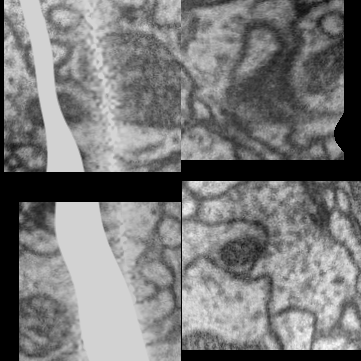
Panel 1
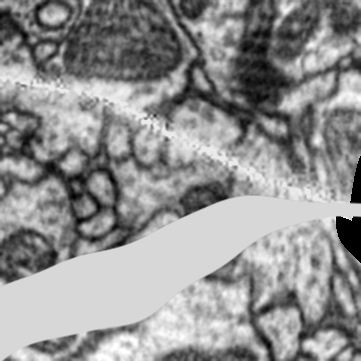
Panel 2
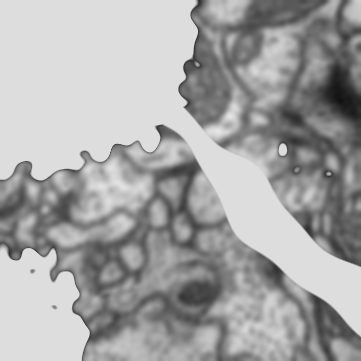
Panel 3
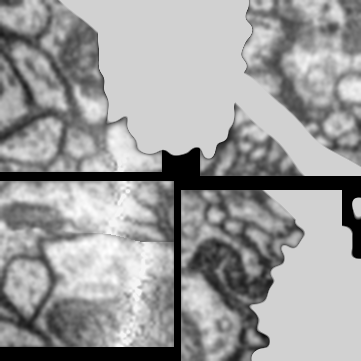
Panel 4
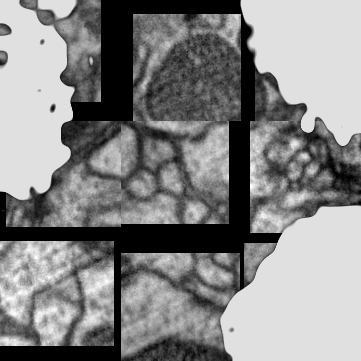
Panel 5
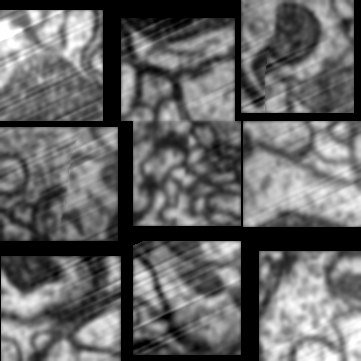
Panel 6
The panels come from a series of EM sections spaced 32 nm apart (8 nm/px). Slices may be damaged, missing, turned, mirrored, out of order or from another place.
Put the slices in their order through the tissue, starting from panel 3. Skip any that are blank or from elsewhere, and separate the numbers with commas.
3, 1, 2, 5, 6, 4

